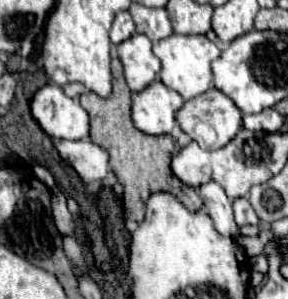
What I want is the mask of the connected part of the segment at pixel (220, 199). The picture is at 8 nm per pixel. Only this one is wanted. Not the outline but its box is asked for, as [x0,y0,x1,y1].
[199,182,239,238]

